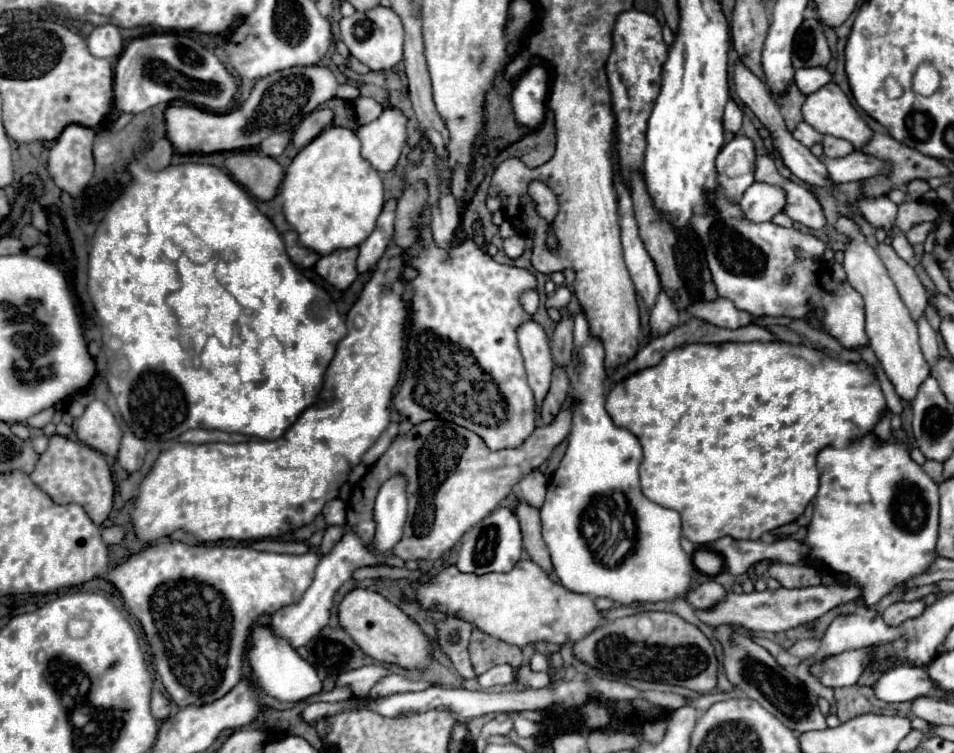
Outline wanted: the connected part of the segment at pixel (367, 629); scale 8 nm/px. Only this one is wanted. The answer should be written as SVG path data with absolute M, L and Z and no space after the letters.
M352 589L338 605L338 621L352 641L380 663L396 663L404 669L422 669L430 661L430 641L422 629L396 605L368 589Z

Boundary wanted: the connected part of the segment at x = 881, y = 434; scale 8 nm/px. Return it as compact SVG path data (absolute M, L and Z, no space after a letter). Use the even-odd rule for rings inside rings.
M888 415L874 427L874 435L876 435L880 441L888 441L888 439L890 439L890 417L888 417Z

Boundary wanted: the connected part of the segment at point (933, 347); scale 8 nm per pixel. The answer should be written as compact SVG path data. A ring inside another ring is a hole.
M920 317L918 321L918 335L920 335L920 347L930 365L936 365L938 359L938 335L926 321L926 317Z

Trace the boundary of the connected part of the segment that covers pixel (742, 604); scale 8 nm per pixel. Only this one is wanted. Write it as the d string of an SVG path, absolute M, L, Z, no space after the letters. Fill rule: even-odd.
M818 585L818 587L806 587L806 589L776 589L776 591L754 591L754 593L728 593L726 595L726 601L716 605L714 609L708 609L708 611L696 611L696 615L716 627L716 625L738 625L738 627L744 627L748 631L786 631L786 629L792 629L792 627L798 627L802 623L808 623L808 621L814 621L818 619L820 615L824 615L826 611L842 605L842 603L848 603L848 601L854 601L860 597L860 589L856 585L848 585L848 587L842 587L842 585Z

